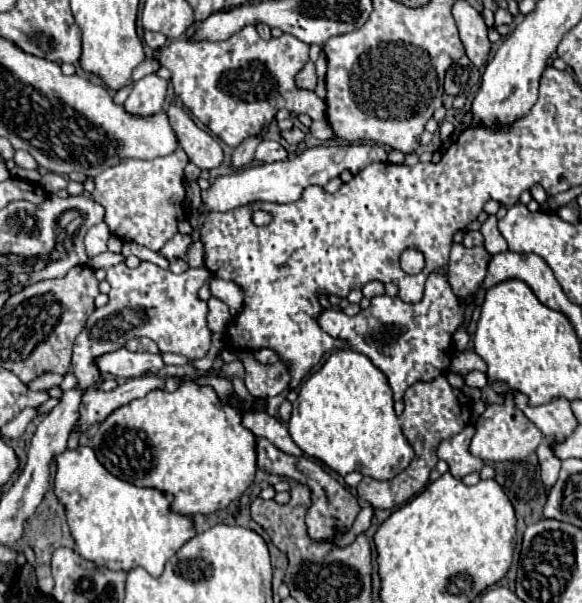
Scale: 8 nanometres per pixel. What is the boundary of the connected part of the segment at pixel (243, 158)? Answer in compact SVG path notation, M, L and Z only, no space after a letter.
M261 135L249 137L239 147L235 147L235 151L231 155L231 167L241 169L243 165L249 165L253 161L253 153L255 153L255 147L257 147L259 141L261 141Z

